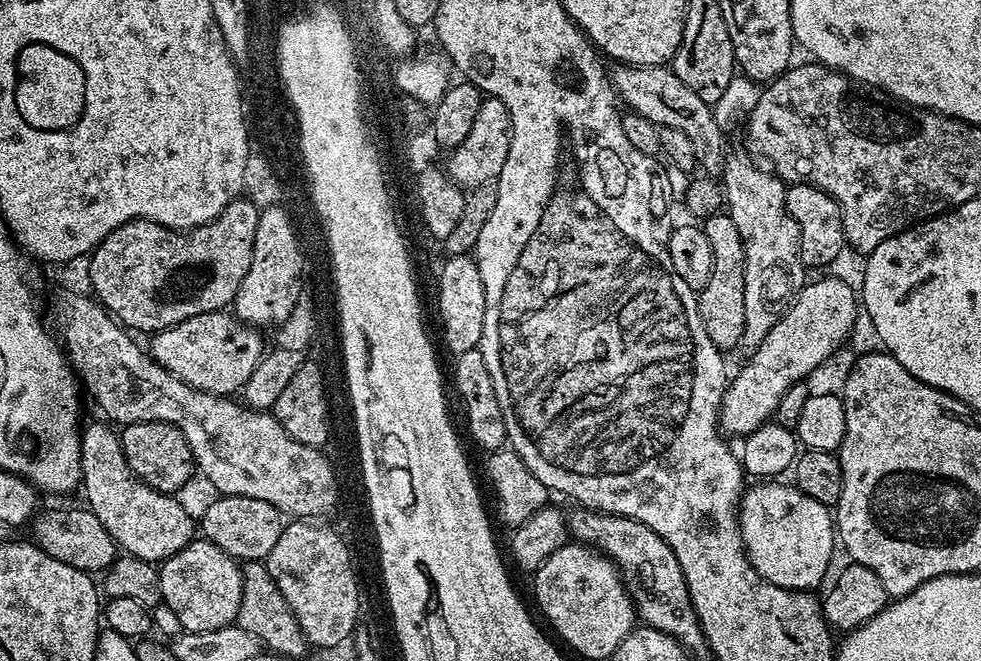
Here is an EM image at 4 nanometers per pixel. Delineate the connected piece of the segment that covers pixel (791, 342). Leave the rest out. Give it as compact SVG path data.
M836 276L805 283L784 311L784 317L774 322L774 330L751 353L752 361L737 376L735 373L724 389L724 401L720 404L721 433L743 438L769 423L775 417L778 402L782 402L782 394L792 384L807 381L819 364L826 363L843 346L856 324L856 308L858 312L857 289L855 292Z

